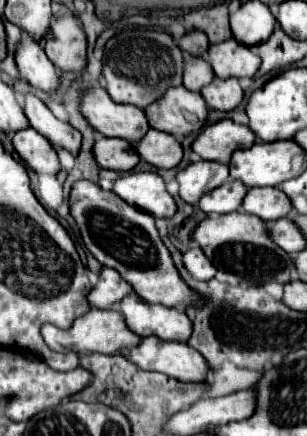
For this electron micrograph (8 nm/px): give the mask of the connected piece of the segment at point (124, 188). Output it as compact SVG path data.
M129 173L115 181L113 189L123 201L155 217L173 217L175 199L167 193L165 181L157 173Z

